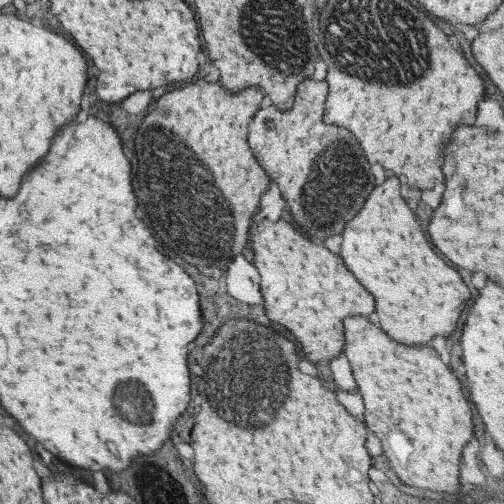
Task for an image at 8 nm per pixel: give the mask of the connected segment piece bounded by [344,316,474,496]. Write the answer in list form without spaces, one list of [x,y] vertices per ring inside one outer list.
[[[362,316],[346,318],[344,326],[346,326],[344,354],[352,364],[354,378],[358,382],[358,392],[364,398],[366,426],[382,442],[390,466],[400,476],[400,480],[406,482],[408,486],[442,492],[442,496],[456,494],[460,488],[458,470],[460,470],[462,448],[474,436],[472,410],[468,406],[468,400],[464,398],[458,378],[452,376],[452,372],[442,364],[440,356],[428,346],[402,346],[390,340],[384,332],[380,332],[378,326],[370,324]]]

